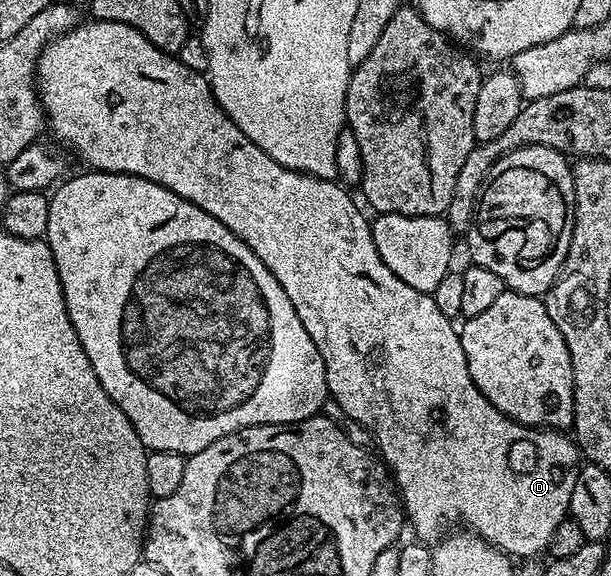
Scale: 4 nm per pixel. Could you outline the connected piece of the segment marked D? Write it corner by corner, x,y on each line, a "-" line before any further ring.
94,18
88,19
86,22
80,22
63,33
62,36
57,36
53,40
48,40
47,45
43,47
43,53
39,55
39,61
35,67
37,77
37,95
40,104
43,106
45,113
45,124
51,132
60,140
58,143
71,144
71,148
84,160
88,169
97,172
120,172
121,174
129,174
137,178
145,178
149,182
157,182
157,186
165,186
169,190
173,190
173,194
177,194
181,198
185,198
189,202
193,202
193,206
197,206
201,210
205,210
205,214
213,214
213,218
217,218
217,222
221,222
228,230
231,231
237,238
241,238
241,242
245,242
245,246
249,246
249,250
253,250
253,254
257,254
257,258
261,258
261,262
273,274
273,278
277,278
277,282
281,286
281,290
285,290
285,294
289,298
289,302
293,302
293,310
297,310
297,318
301,318
301,326
305,326
305,330
309,333
309,338
313,338
313,346
317,346
317,350
321,354
321,358
325,362
325,378
327,379
328,393
337,402
337,406
341,406
341,410
349,418
353,418
361,426
365,426
370,432
374,447
377,449
378,455
381,457
384,464
387,465
395,482
395,487
399,489
399,495
403,501
403,511
405,513
406,523
409,528
415,531
414,539
419,542
438,542
443,539
448,531
447,520
451,524
455,524
460,520
460,525
466,526
475,535
480,536
483,540
487,540
495,548
500,548
502,552
507,553
512,558
520,558
519,556
535,556
538,552
546,553
551,547
551,539
553,538
553,530
557,530
557,526
561,526
561,522
568,519
571,510
571,499
573,498
573,482
577,482
577,474
581,467
581,453
572,437
564,434
562,431
554,428
529,428
526,424
518,424
515,420
510,420
505,414
501,414
501,410
497,410
497,406
493,406
489,402
489,398
485,398
485,394
481,394
481,390
477,390
477,386
473,382
473,378
469,378
469,362
465,362
465,350
461,350
461,338
459,337
459,328
456,327
448,316
441,314
441,310
437,310
437,302
434,295
422,292
421,290
413,290
413,286
409,286
405,282
401,282
401,278
397,278
397,274
393,274
393,270
389,270
389,266
385,266
385,262
381,262
381,254
377,254
377,246
373,242
373,234
371,233
371,220
368,217
363,217
363,212
357,205
351,201
351,196
346,187
342,183
335,180
322,180
316,176
310,176
308,172
294,172
285,166
281,166
273,158
269,158
269,154
265,154
265,150
261,150
261,146
257,146
249,138
245,138
245,134
232,120
224,114
222,108
215,100
215,95
211,92
211,81
207,79
202,72
194,72
186,68
180,62
178,55
171,55
161,51
153,42
149,42
145,38
145,34
138,32
133,26
123,25
117,21
97,20

